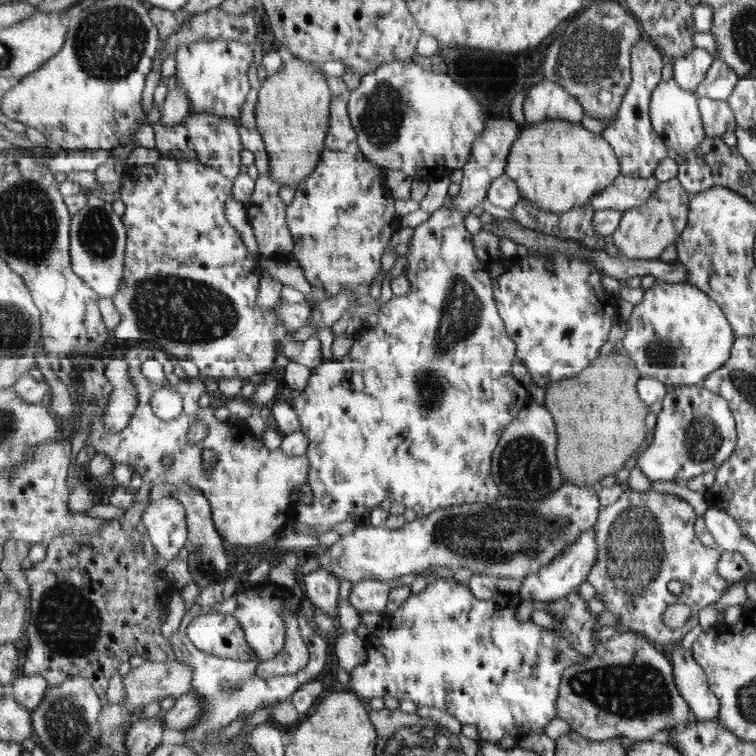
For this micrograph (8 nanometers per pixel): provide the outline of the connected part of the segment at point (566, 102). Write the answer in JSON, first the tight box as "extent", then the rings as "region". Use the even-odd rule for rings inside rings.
{"extent":[523,79,585,124],"region":[[[549,79],[532,83],[523,100],[523,113],[529,124],[558,118],[580,123],[585,118],[579,99],[563,85]]]}

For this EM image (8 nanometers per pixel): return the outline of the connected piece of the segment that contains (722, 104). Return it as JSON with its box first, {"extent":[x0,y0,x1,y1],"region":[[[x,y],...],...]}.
{"extent":[698,97,739,136],"region":[[[701,97],[698,100],[704,128],[708,136],[723,136],[734,132],[739,126],[734,109],[727,100],[712,100]]]}

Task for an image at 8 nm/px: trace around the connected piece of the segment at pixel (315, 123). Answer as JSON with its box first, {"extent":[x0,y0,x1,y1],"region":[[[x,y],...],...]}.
{"extent":[255,55,334,189],"region":[[[293,55],[283,62],[279,74],[266,77],[258,93],[258,102],[255,105],[257,129],[262,133],[271,158],[271,178],[279,182],[283,188],[293,186],[296,189],[307,176],[311,176],[321,160],[326,145],[331,128],[331,103],[334,95],[327,82],[329,78],[321,72],[320,68],[319,63],[307,62]]]}

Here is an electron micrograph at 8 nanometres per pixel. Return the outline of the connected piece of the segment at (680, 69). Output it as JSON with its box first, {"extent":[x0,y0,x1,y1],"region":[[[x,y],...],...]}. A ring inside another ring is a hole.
{"extent":[673,47,715,93],"region":[[[695,47],[684,57],[673,60],[673,78],[683,89],[695,93],[697,86],[705,80],[705,74],[715,59],[709,50]]]}

